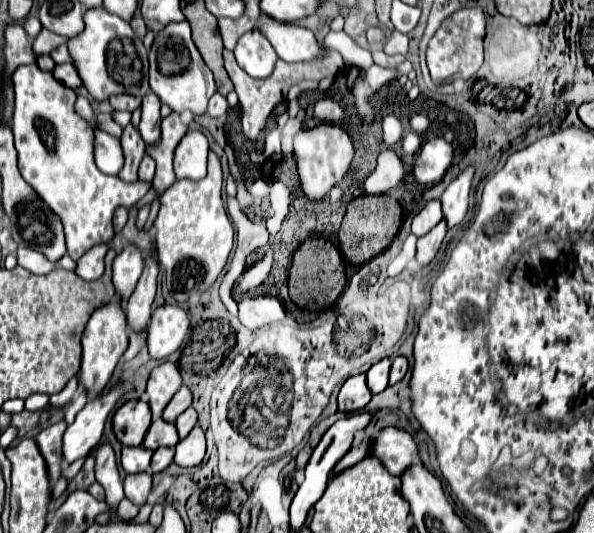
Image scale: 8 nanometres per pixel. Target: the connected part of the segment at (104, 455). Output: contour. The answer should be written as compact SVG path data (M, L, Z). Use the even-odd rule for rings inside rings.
M105 441L103 445L95 447L89 457L95 459L95 477L97 481L103 485L105 495L107 495L107 503L109 505L117 505L125 495L123 495L123 481L119 477L119 469L117 469L117 459L115 459L115 451L111 447L109 441Z

